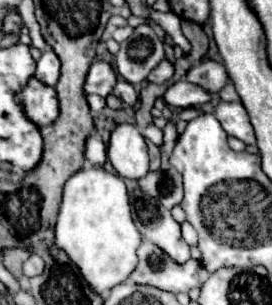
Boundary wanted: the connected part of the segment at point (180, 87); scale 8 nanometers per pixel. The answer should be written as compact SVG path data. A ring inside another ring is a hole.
M177 81L173 83L165 95L163 95L165 103L171 105L171 107L177 107L177 109L187 109L187 107L197 107L197 105L203 105L211 99L209 91L205 91L203 87L197 87L195 83L189 83L189 81Z

